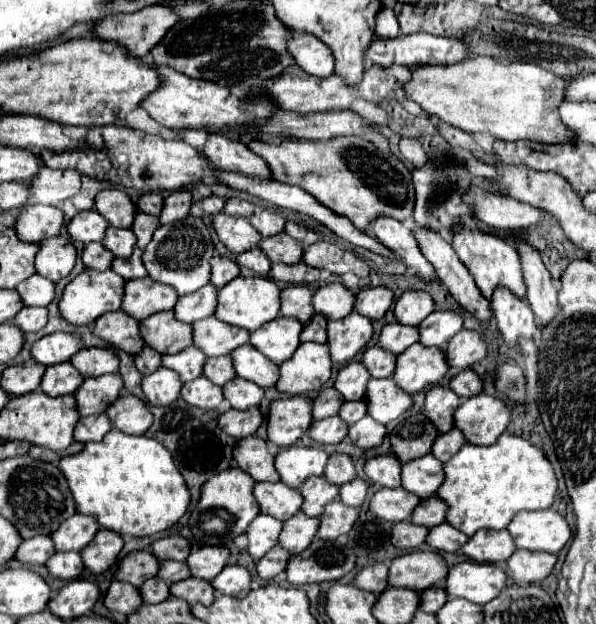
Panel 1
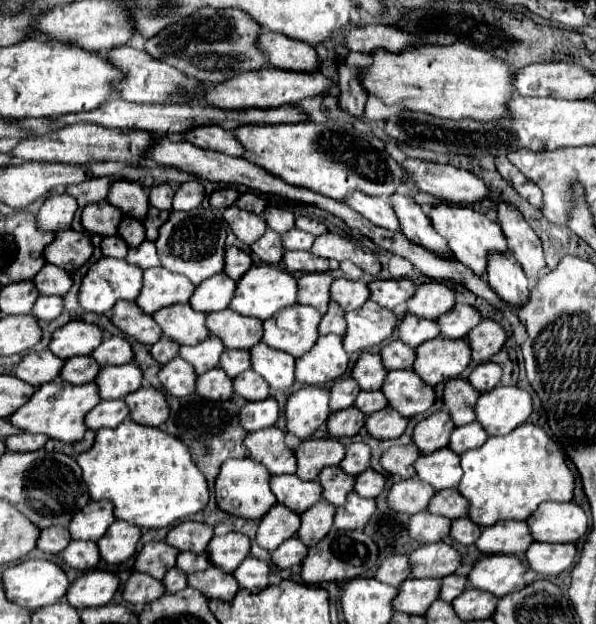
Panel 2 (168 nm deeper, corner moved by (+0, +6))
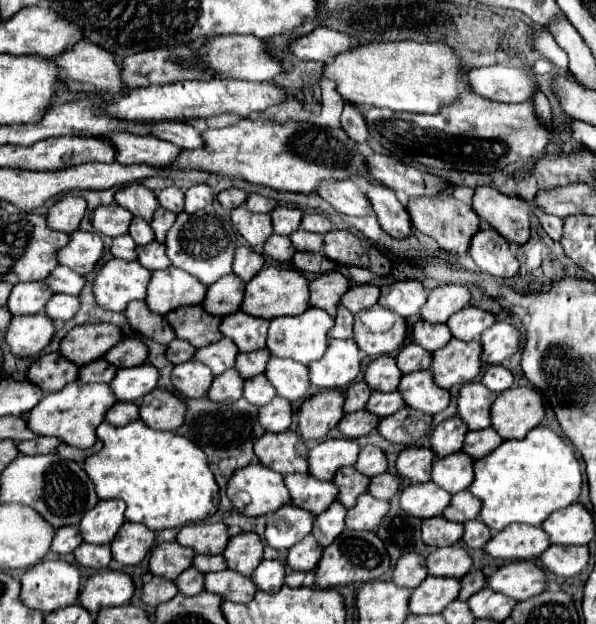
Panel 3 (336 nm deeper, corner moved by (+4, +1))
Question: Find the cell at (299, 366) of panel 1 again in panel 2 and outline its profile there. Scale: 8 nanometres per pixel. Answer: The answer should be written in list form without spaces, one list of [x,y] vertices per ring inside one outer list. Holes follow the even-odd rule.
[[[320,336],[316,344],[296,360],[296,382],[322,386],[340,378],[348,368],[348,356],[342,348],[342,336]]]

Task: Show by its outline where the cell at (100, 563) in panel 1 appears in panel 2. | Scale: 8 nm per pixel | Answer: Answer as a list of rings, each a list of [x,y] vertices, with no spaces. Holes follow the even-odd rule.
[[[114,520],[106,534],[96,542],[100,550],[100,558],[108,564],[120,564],[128,560],[136,552],[136,544],[140,538],[140,528],[122,520]]]

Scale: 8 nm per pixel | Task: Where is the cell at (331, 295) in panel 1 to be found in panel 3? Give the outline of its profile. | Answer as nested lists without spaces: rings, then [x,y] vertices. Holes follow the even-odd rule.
[[[354,285],[350,287],[344,295],[342,295],[342,305],[350,311],[350,313],[358,313],[362,309],[368,309],[372,305],[378,303],[380,297],[380,287],[378,285]]]

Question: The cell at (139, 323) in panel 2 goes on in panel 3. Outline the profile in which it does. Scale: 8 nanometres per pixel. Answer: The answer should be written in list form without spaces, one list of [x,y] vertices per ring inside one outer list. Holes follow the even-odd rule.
[[[132,301],[126,309],[126,317],[128,317],[128,323],[132,325],[132,329],[136,329],[140,335],[144,335],[156,343],[168,345],[176,337],[174,329],[170,329],[170,323],[166,321],[166,317],[150,311],[146,301]]]

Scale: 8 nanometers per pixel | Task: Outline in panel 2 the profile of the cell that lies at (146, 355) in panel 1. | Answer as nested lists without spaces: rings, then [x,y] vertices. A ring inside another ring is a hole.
[[[162,336],[162,340],[158,340],[156,344],[152,344],[150,346],[150,354],[152,354],[152,358],[158,362],[158,364],[166,364],[166,362],[170,362],[172,358],[176,358],[178,356],[178,344],[176,342],[172,342],[170,338],[164,338]]]

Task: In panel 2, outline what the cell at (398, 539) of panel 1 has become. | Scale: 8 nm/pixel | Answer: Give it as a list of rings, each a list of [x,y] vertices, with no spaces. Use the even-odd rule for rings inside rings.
[[[430,512],[414,514],[410,516],[410,522],[408,522],[408,534],[418,544],[444,540],[448,536],[448,528],[450,528],[450,518],[434,516]]]

